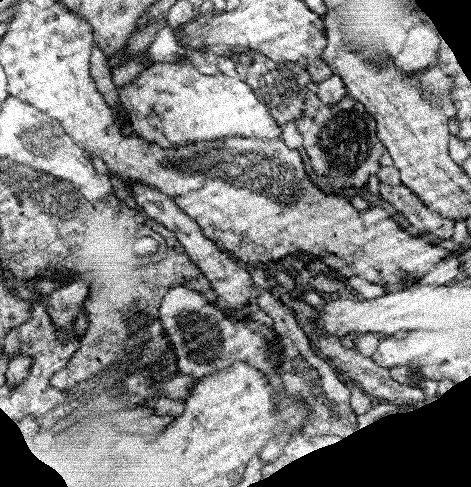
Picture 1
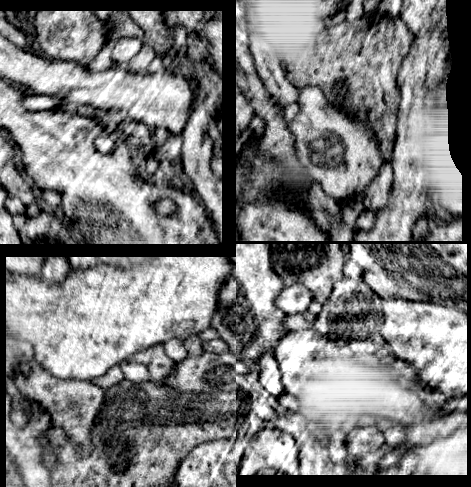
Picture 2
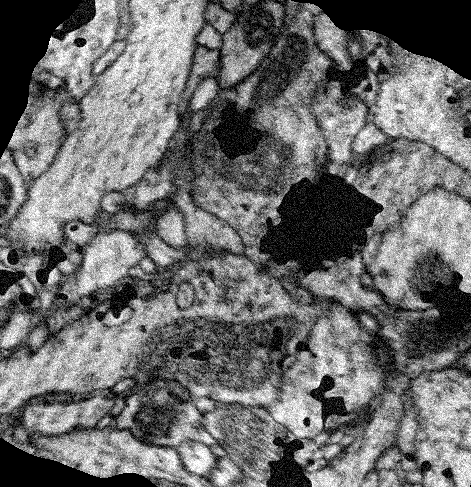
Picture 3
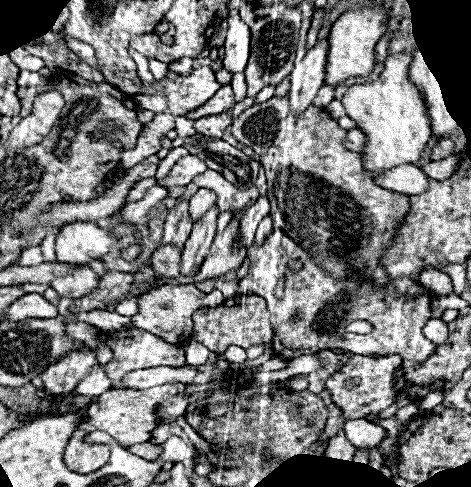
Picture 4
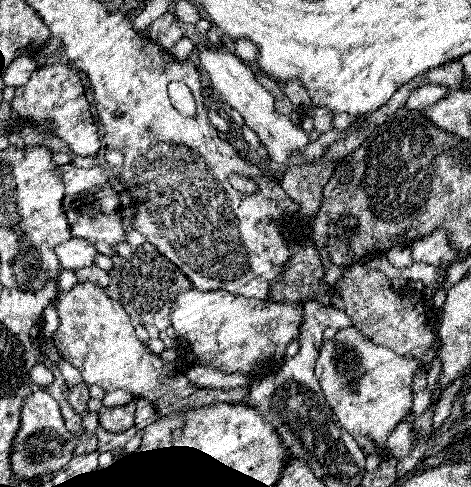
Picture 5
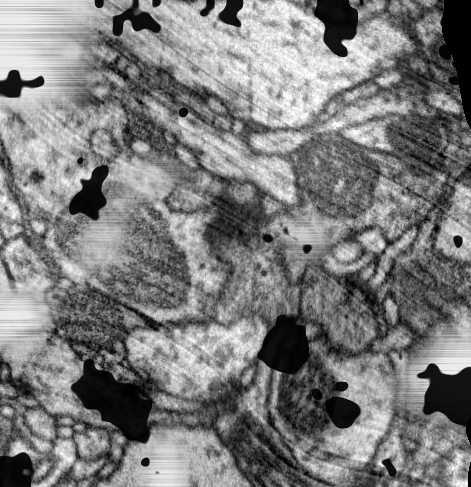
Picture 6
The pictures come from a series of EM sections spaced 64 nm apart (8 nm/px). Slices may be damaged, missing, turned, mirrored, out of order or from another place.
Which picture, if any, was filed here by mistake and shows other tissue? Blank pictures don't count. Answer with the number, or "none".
4

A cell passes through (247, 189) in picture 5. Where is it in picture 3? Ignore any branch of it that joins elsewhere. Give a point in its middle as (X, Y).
(185, 295)

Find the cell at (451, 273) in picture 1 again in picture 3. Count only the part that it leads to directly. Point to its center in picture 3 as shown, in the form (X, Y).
(37, 340)

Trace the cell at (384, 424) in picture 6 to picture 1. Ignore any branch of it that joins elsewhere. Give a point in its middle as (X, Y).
(17, 131)

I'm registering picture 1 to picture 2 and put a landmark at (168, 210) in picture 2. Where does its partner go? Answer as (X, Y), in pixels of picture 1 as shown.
(268, 247)

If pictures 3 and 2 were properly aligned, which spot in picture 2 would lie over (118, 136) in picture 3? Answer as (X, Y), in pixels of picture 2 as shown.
(73, 327)

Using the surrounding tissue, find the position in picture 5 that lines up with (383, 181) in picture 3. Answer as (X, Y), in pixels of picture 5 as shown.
(397, 315)

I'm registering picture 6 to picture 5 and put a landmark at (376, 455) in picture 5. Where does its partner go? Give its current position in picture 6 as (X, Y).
(347, 486)

